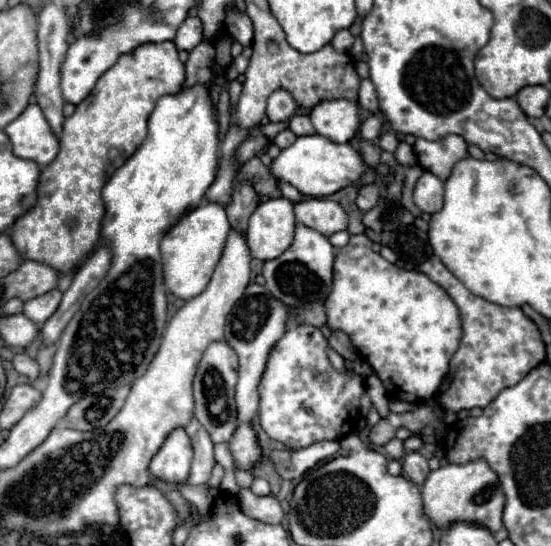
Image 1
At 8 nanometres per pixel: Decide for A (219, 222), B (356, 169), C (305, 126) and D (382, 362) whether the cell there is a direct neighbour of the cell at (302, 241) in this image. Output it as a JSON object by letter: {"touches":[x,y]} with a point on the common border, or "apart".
{"A":"apart","B":"apart","C":"apart","D":{"touches":[332,275]}}

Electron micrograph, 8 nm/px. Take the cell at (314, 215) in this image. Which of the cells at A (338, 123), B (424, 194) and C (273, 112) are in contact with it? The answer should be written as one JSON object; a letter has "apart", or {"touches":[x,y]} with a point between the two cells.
{"A":"apart","B":"apart","C":"apart"}

